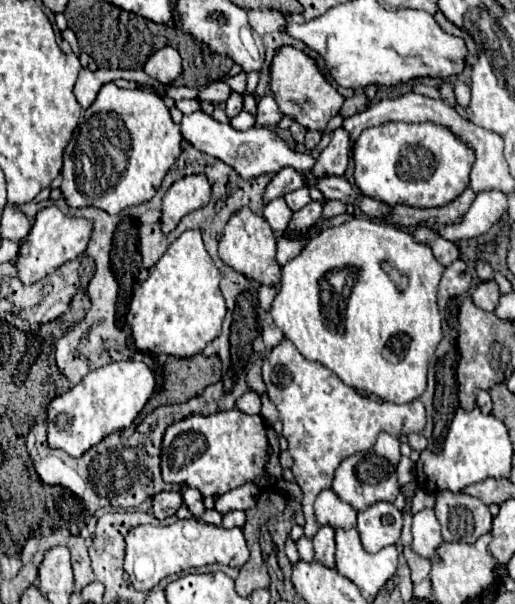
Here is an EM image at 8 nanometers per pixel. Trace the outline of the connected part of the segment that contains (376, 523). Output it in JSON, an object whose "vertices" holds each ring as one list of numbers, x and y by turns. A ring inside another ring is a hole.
{"vertices":[[376,502,358,512,358,532,362,546,374,554,390,544,396,544,402,530,402,512,390,502]]}

